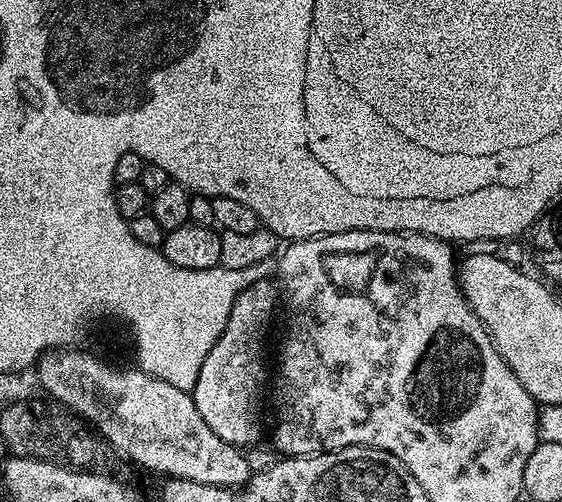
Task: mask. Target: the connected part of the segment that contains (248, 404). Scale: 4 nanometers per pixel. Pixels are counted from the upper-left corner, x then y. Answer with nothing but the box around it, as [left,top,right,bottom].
[191,283,275,448]

